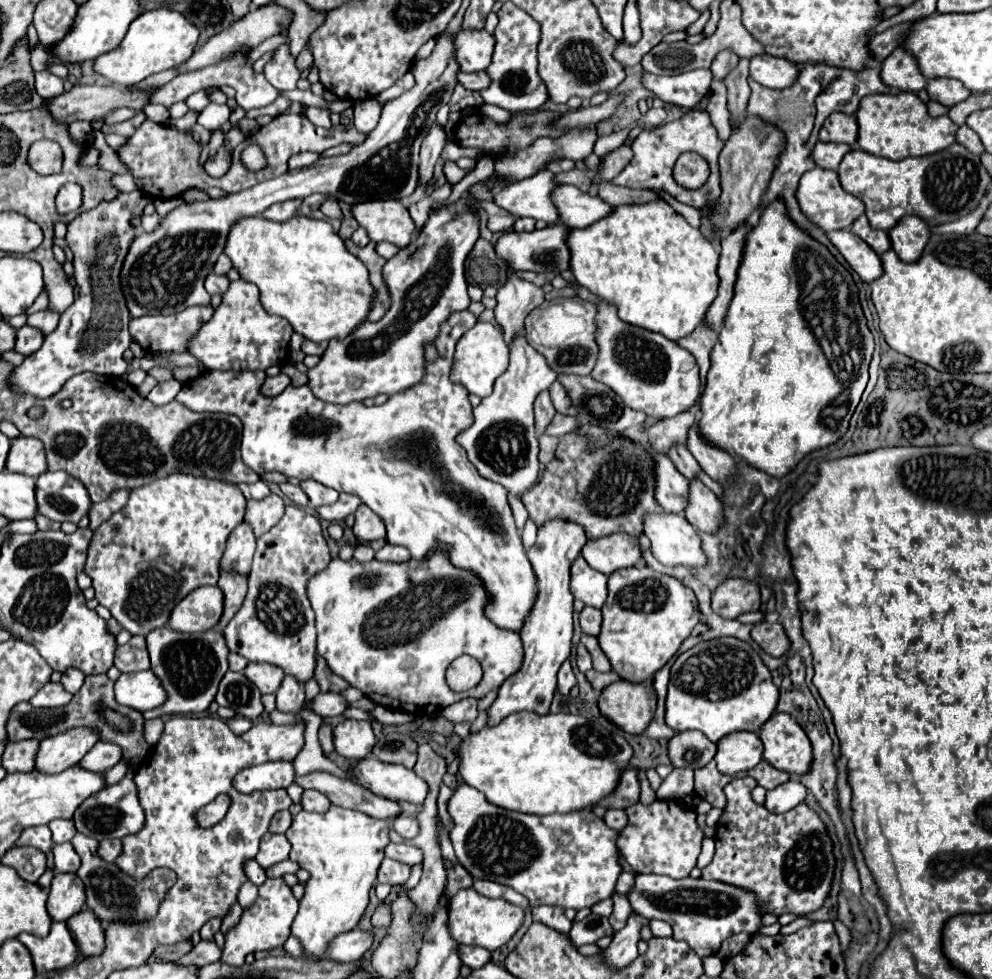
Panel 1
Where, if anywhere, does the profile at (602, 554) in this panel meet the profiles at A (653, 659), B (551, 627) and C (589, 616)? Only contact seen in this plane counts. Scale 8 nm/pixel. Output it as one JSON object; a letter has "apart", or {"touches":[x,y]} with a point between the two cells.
{"A":{"touches":[619,569]},"B":{"touches":[582,548]},"C":"apart"}

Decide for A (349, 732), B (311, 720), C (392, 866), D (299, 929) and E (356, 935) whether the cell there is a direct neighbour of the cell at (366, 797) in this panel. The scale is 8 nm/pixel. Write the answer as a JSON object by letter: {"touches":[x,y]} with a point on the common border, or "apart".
{"A":"apart","B":{"touches":[325,772]},"C":"apart","D":{"touches":[361,812]},"E":"apart"}

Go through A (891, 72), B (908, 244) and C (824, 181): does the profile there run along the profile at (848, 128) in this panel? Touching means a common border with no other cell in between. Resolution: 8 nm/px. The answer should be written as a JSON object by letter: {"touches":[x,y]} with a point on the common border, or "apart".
{"A":"apart","B":"apart","C":"apart"}

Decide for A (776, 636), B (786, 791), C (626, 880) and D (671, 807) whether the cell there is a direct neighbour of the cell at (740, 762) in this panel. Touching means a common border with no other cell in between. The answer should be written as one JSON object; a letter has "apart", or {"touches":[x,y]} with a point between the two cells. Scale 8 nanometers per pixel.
{"A":"apart","B":"apart","C":"apart","D":"apart"}

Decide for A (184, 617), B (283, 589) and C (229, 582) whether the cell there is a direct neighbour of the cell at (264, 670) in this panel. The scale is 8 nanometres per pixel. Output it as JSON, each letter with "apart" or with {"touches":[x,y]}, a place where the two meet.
{"A":"apart","B":{"touches":[271,664]},"C":"apart"}

